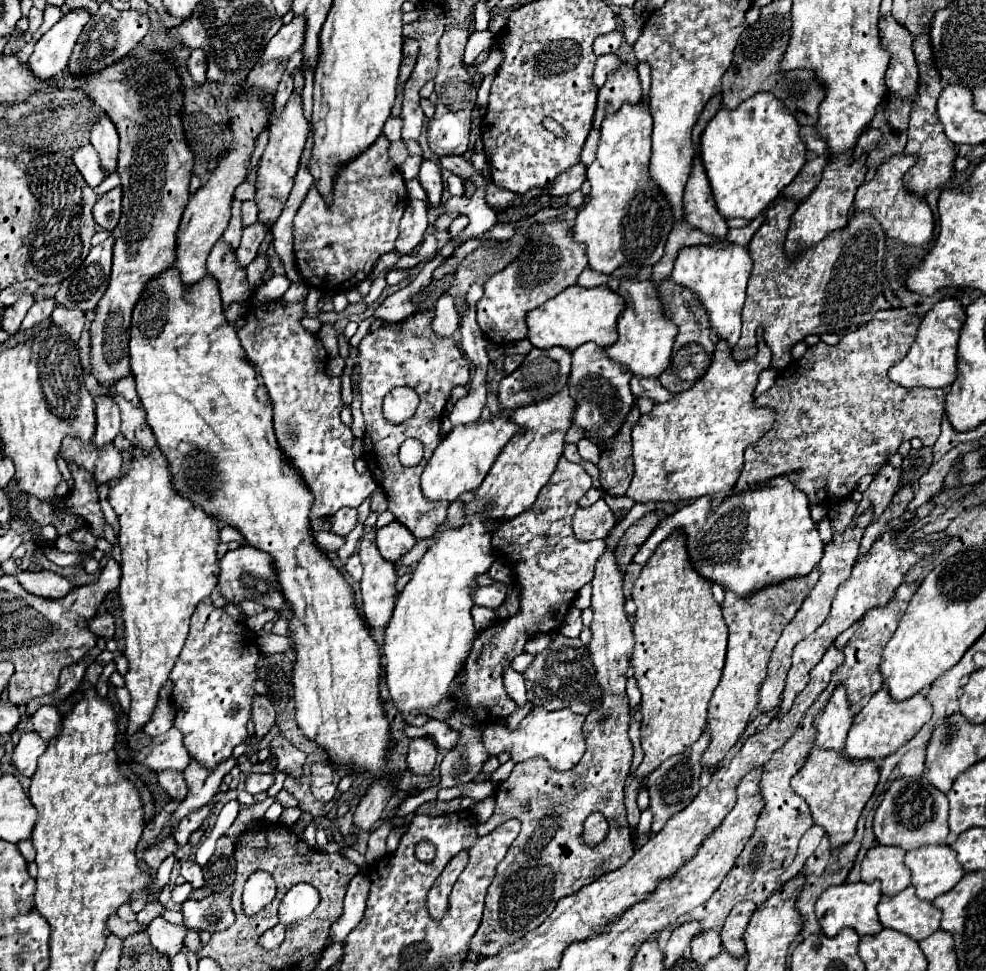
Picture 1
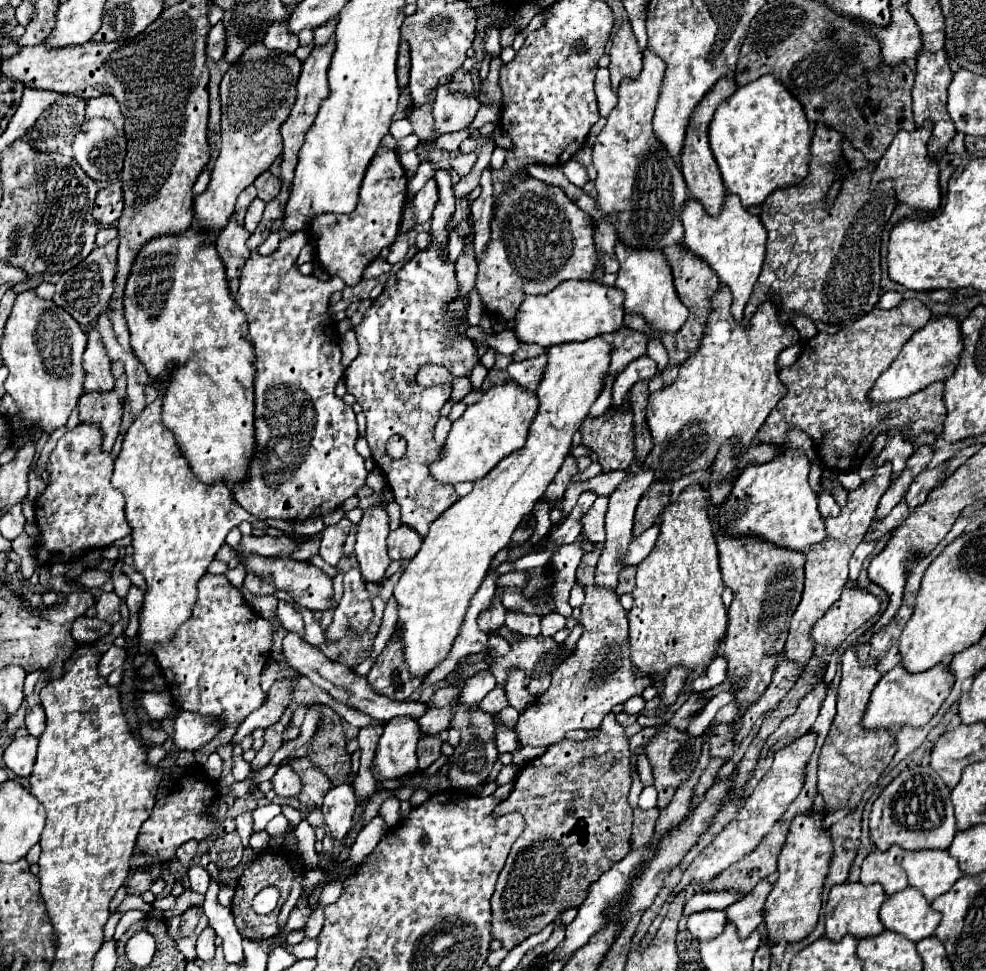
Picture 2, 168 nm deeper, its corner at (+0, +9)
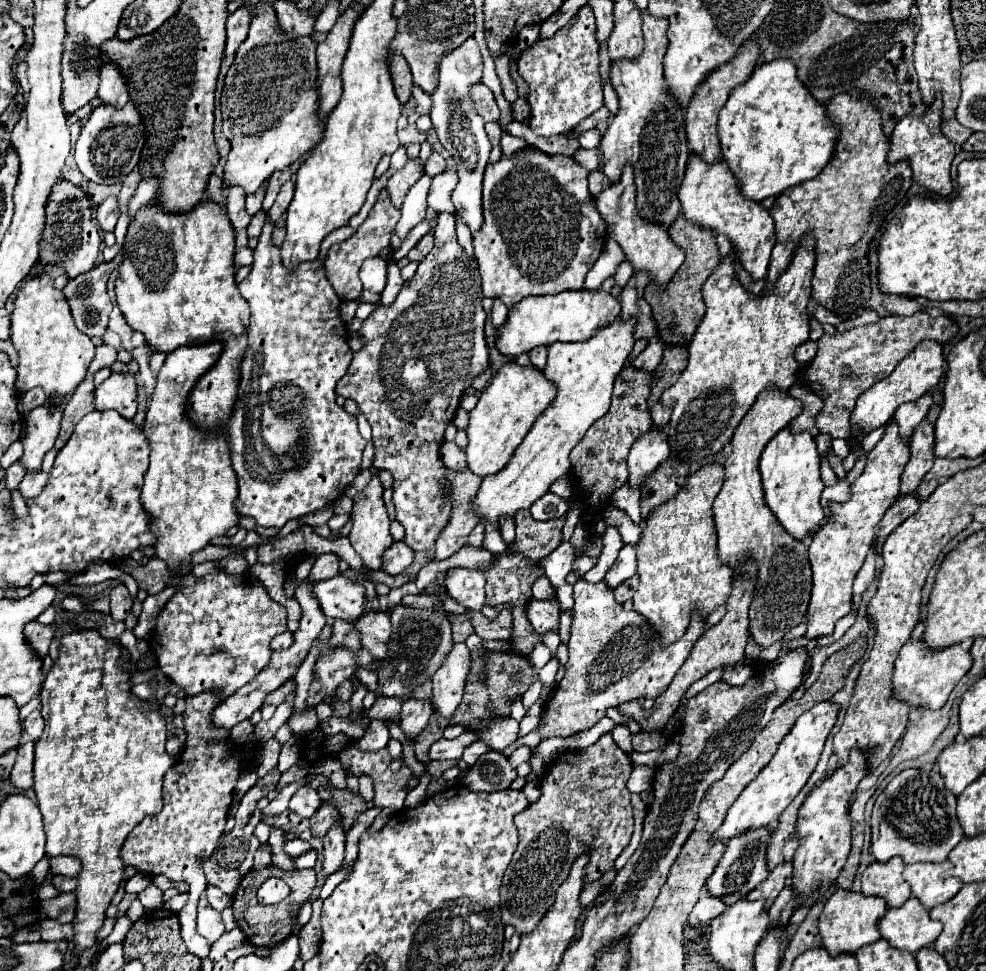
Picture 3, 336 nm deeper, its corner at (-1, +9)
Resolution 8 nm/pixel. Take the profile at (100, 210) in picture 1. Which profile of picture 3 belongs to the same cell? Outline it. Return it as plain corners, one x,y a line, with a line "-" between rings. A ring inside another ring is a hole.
116,196
106,198
98,208
96,208
96,222
104,232
114,232
114,226
118,222
120,216
120,208
118,208
118,200

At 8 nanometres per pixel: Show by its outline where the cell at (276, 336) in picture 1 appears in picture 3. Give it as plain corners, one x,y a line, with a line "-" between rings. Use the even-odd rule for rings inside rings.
266,220
262,234
258,238
258,246
254,250
254,264
252,264
252,272
238,284
242,298
250,304
252,316
250,316
250,326
248,326
248,348
242,356
242,364
240,364
240,384
238,384
238,398
232,410
232,416
226,424
228,434
230,434
230,448
232,448
232,466
238,474
238,498
236,498
236,510
242,516
252,516
258,526
270,528
282,528
288,520
298,518
298,516
306,516
312,514
324,506
328,506
330,502
336,502
344,490
352,484
352,480
356,478
356,474
360,472
360,462
362,462
362,452
366,446
366,440
360,436
358,432
358,422
356,416
348,414
344,408
340,408
336,404
336,382
346,374
354,352
348,346
348,334
346,334
346,324
340,318
340,298
336,296
336,292
332,290
332,286
328,284
328,278
324,276
324,268
320,260
311,262
302,262
294,272
288,272
282,262
280,262
280,250
272,244
272,230
274,230
274,222

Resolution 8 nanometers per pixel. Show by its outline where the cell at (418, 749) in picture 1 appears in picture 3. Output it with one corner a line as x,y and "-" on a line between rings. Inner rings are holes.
454,644
452,652
444,658
444,664
440,664
440,668
432,676
432,682
434,682
432,704
436,714
442,714
442,716
454,714
454,710
460,704
470,666
472,666
472,660
470,660
468,646

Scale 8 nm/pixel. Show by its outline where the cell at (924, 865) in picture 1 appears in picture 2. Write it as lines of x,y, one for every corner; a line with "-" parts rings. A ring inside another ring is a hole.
947,850
905,852
901,866
907,872
909,886
921,890
927,902
945,894
963,876
959,862

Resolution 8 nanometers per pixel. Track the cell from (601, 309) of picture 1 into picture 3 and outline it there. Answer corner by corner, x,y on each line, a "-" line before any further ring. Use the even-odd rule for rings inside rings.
568,290
556,296
528,296
508,312
508,320
496,330
496,348
504,356
520,356
536,346
554,342
580,342
596,334
620,314
620,302
602,290

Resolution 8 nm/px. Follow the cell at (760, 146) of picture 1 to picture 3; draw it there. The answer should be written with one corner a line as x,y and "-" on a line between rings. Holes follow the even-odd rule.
772,60
754,68
752,76
730,92
726,106
718,118
718,134
722,154
730,164
734,176
740,182
740,190
750,200
764,200
778,196
786,188
816,178
824,166
834,158
836,142
840,138
840,126
828,118
824,104
820,104
796,76
796,66
790,60

